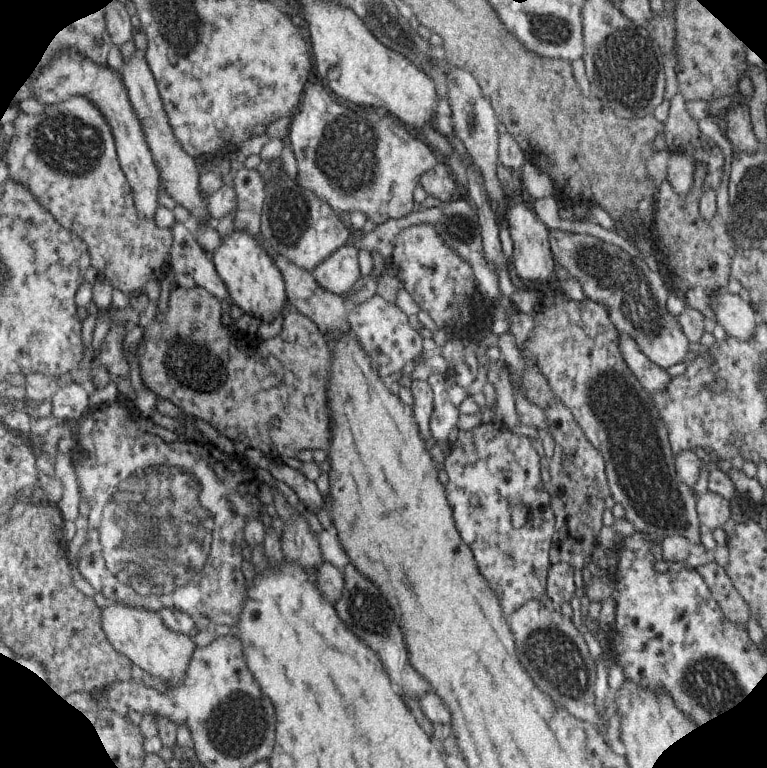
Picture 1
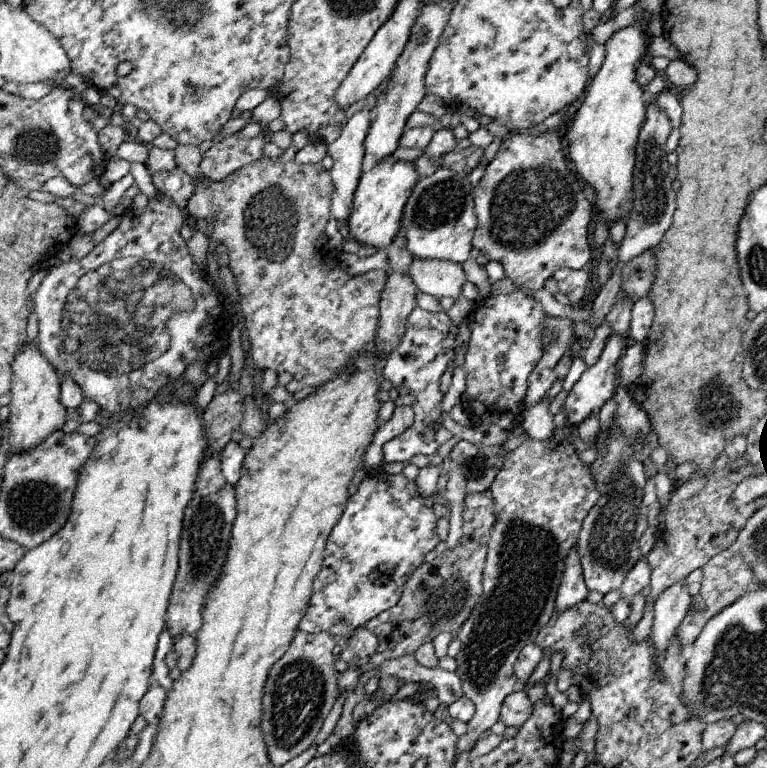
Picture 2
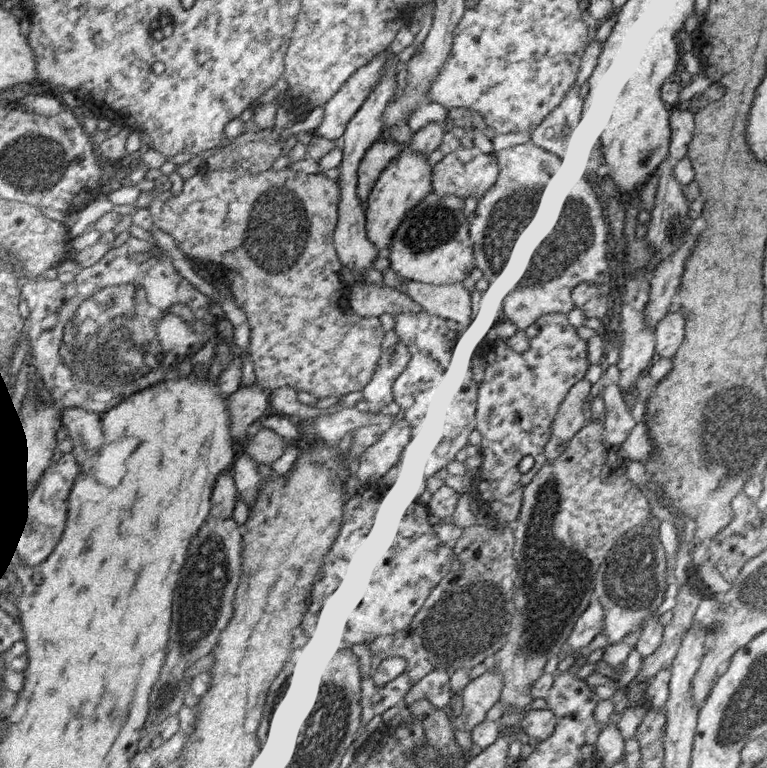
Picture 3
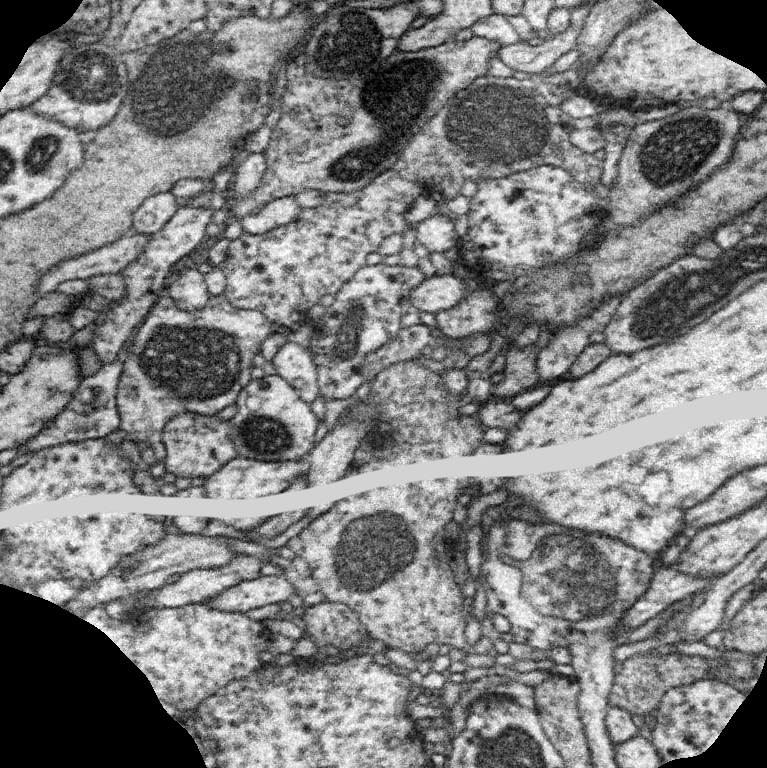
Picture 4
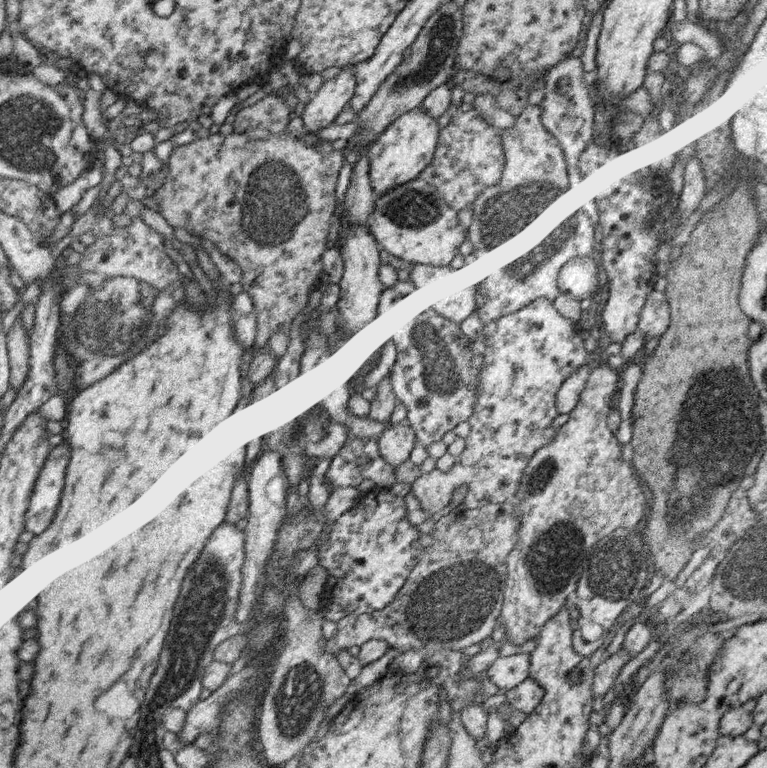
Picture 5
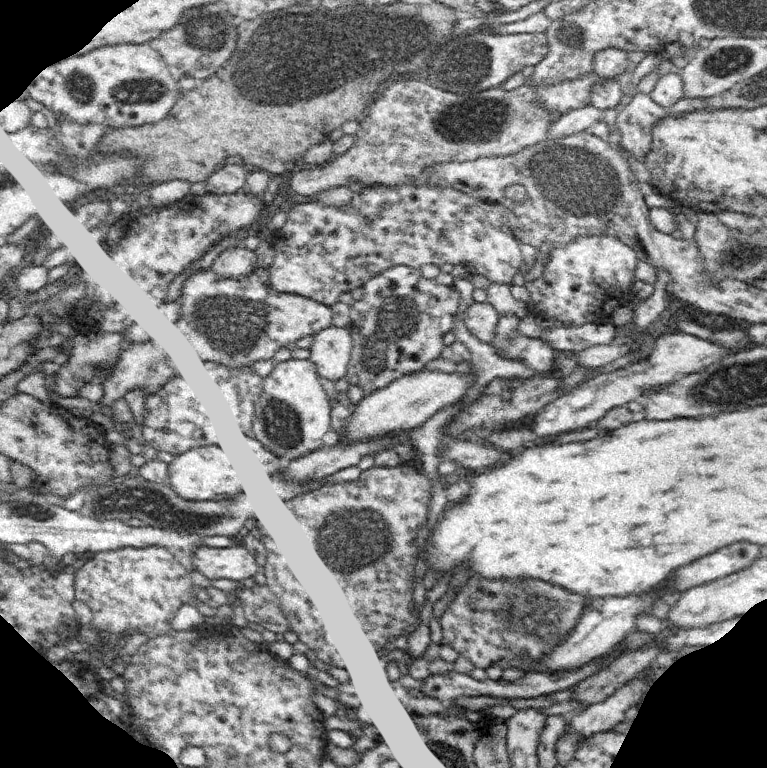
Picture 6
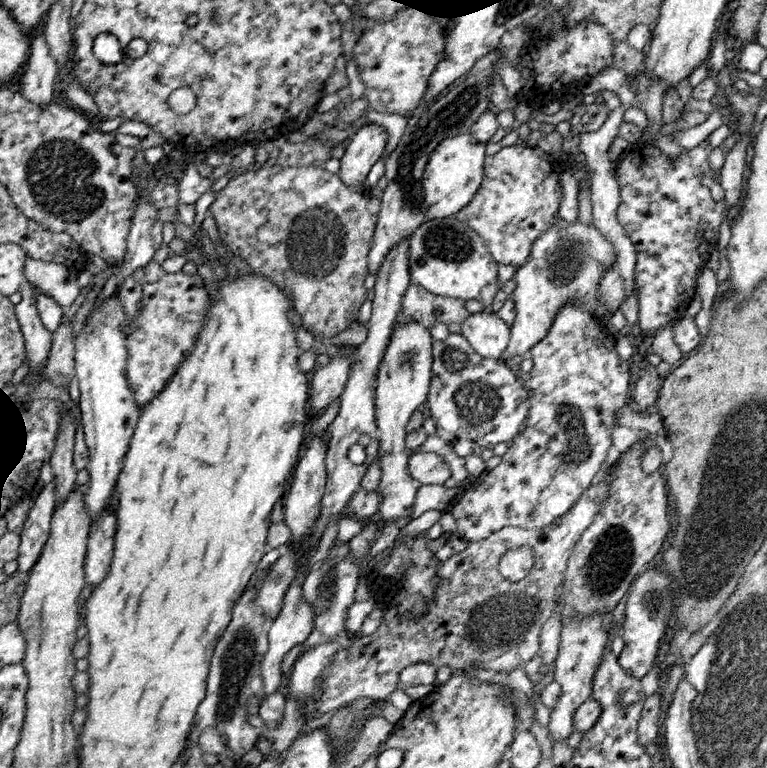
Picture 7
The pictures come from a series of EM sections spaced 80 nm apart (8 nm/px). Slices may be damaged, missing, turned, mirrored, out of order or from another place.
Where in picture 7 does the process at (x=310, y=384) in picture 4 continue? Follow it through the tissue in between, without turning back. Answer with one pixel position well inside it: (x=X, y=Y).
(x=488, y=335)

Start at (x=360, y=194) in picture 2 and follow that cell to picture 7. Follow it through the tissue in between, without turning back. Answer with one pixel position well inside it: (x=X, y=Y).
(x=456, y=169)

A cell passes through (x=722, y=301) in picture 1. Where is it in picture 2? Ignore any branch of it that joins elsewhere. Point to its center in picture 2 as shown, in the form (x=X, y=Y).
(x=671, y=608)

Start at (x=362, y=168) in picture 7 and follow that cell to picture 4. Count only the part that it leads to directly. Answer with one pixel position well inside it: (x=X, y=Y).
(x=244, y=594)

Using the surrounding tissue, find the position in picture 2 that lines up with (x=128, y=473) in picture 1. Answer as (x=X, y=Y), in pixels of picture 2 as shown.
(x=145, y=256)

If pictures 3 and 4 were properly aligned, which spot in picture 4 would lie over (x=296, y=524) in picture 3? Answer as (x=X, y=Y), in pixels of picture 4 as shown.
(x=554, y=297)

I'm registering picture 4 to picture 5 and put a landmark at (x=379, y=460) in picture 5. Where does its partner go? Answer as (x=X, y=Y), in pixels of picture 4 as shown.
(x=457, y=295)

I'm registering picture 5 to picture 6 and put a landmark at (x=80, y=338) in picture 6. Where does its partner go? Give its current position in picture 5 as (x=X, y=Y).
(x=593, y=112)

